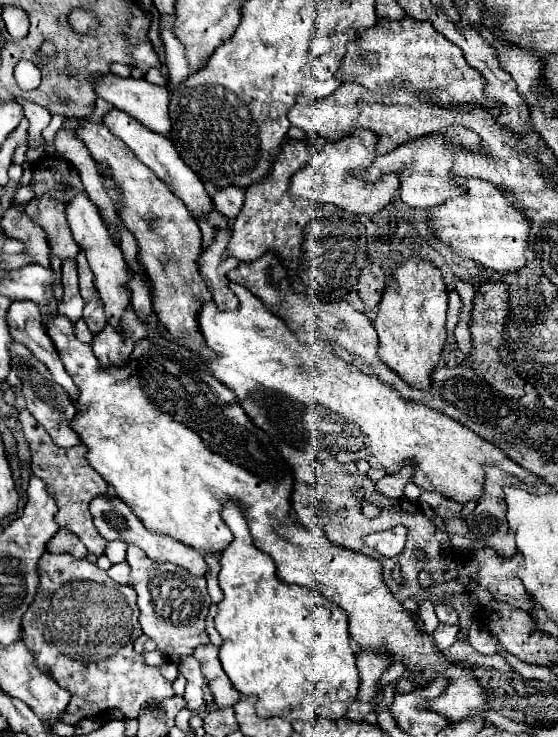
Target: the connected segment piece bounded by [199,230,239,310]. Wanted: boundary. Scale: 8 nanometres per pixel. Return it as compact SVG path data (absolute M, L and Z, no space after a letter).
M217 230L217 238L211 244L211 248L205 248L199 258L199 270L205 278L205 284L209 292L213 294L213 300L219 310L235 310L239 306L239 300L235 300L235 294L229 288L229 270L235 270L239 262L235 258L223 258L223 250L227 248L229 232Z

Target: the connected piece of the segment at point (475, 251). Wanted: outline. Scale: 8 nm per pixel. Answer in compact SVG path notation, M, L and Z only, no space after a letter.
M465 178L463 186L467 190L463 196L447 200L431 210L429 224L433 228L435 238L445 244L449 242L449 246L461 258L473 260L485 268L497 272L517 272L519 268L523 268L527 264L527 234L531 228L523 210L519 210L517 204L513 204L513 200L507 198L493 184L487 184L477 178Z

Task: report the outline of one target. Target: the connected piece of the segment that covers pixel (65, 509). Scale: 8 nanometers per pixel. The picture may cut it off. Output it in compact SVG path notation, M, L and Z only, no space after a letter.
M21 410L19 420L23 424L23 434L31 446L31 468L33 474L39 476L45 484L47 490L51 492L51 496L55 496L55 502L59 506L57 514L55 514L55 522L73 532L87 548L91 554L101 556L107 548L107 540L103 540L93 524L93 516L89 512L89 502L97 496L103 496L107 493L107 482L97 473L89 464L87 464L87 446L79 444L79 452L77 448L59 448L45 432L45 428L41 424L37 424L37 420L31 416L31 412Z

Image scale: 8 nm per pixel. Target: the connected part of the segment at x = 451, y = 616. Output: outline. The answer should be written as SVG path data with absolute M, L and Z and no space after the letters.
M435 606L435 612L437 612L437 618L441 624L457 624L459 622L459 614L451 606Z

